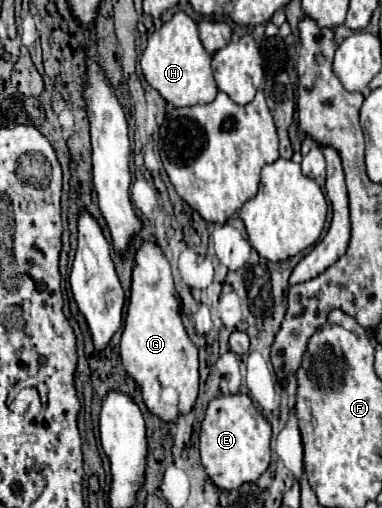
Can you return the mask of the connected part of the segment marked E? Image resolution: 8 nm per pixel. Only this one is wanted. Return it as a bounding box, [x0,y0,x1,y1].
[201,395,271,491]

